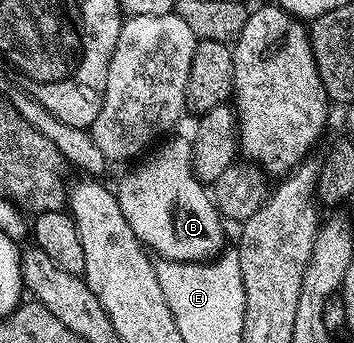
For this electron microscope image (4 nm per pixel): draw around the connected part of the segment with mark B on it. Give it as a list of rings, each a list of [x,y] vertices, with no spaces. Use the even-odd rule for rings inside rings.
[[[165,157],[165,161],[157,161],[157,165],[141,169],[137,177],[126,172],[122,181],[121,187],[115,191],[119,207],[137,238],[154,254],[170,257],[173,261],[199,261],[210,258],[217,251],[223,217],[206,186],[197,180],[194,173],[185,173],[185,165],[181,165],[181,161],[169,161],[169,157]]]

